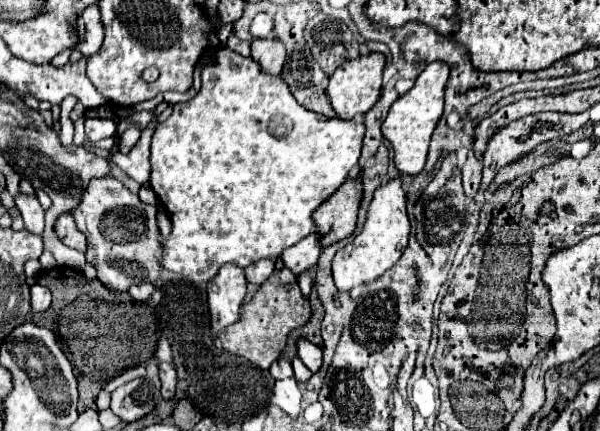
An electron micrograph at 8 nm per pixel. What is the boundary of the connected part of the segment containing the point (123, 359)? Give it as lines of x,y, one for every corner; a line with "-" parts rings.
53,267
37,275
41,285
53,291
53,305
45,313
33,313
33,323
55,333
59,345
73,363
79,381
79,411
97,409
95,399
107,381
129,367
147,365
157,349
155,313
147,303
137,303
129,293
115,293
99,279
85,279
79,269

